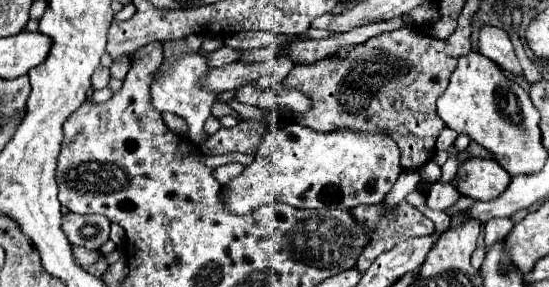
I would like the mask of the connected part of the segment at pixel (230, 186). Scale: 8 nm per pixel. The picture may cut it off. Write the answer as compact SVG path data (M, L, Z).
M281 123L279 126L262 141L254 161L222 187L220 199L224 209L232 215L248 215L270 203L286 203L302 209L354 209L358 205L376 205L382 203L384 195L402 173L400 151L386 135L360 135L352 131L332 131L328 135L320 135L320 131L308 131L308 127L300 127L296 123Z

